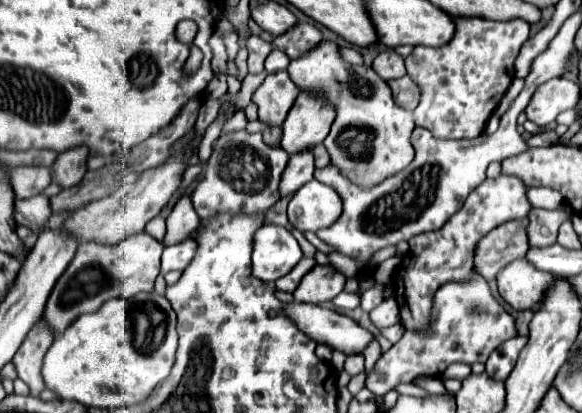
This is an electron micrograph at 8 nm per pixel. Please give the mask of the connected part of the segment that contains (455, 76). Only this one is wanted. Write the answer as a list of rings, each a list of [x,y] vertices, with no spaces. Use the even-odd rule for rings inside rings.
[[[454,16],[454,26],[458,28],[458,32],[452,36],[448,44],[440,48],[416,46],[412,54],[406,58],[408,76],[422,88],[420,104],[414,110],[414,122],[416,126],[428,128],[436,138],[478,138],[484,132],[486,122],[492,116],[492,110],[496,110],[514,78],[514,60],[522,44],[528,40],[530,26],[524,20],[494,22],[466,16]]]

